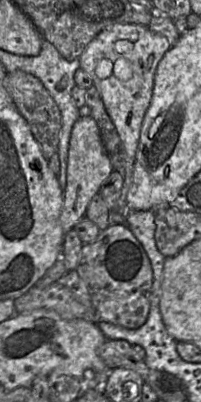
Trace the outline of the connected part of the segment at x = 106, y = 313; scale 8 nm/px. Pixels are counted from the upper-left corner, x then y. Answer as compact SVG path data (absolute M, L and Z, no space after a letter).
M110 224L96 240L83 244L76 267L100 321L127 329L137 329L147 320L153 271L150 260L137 238L125 224Z

